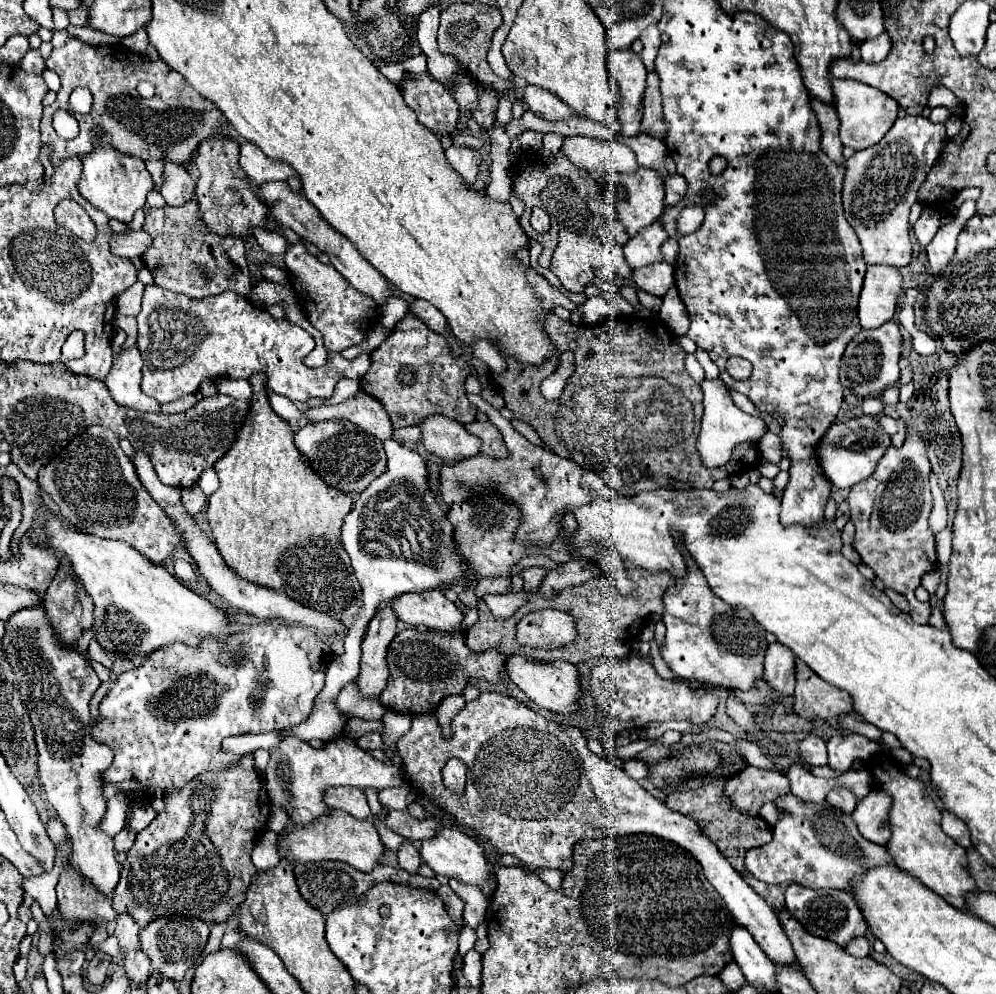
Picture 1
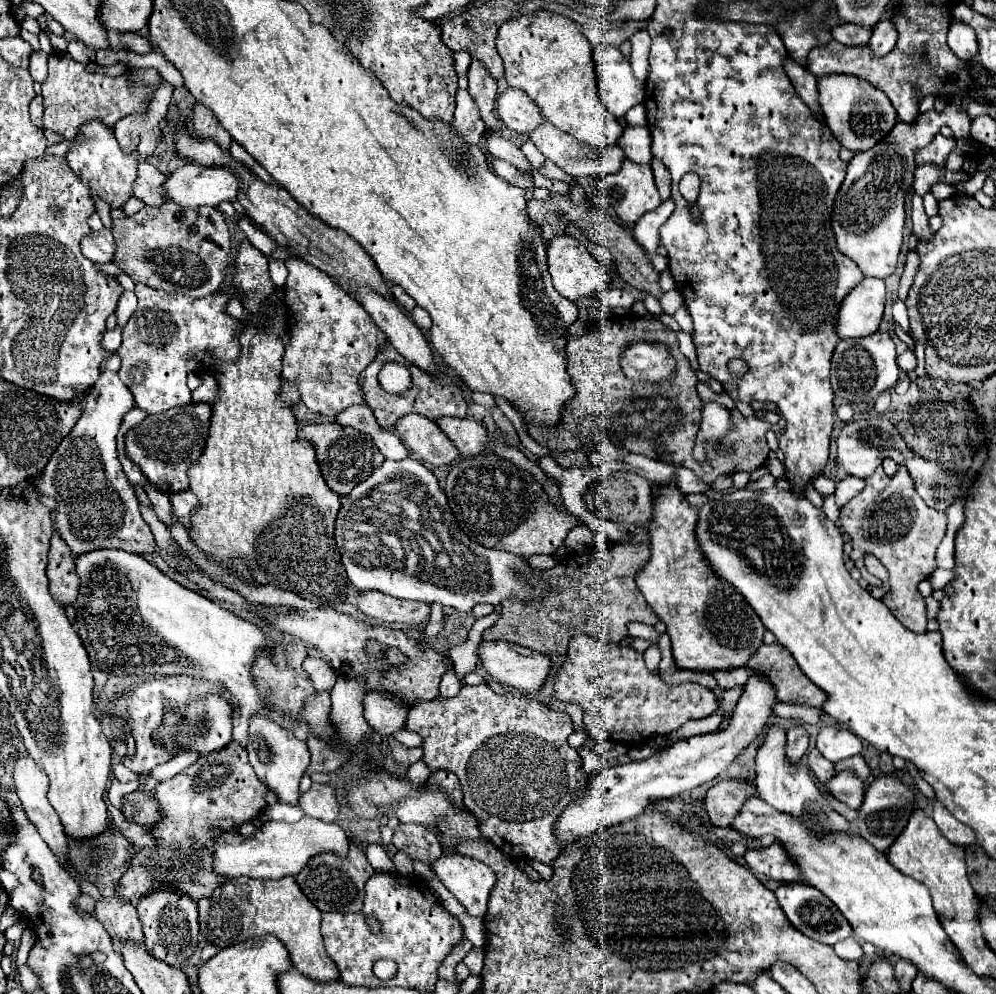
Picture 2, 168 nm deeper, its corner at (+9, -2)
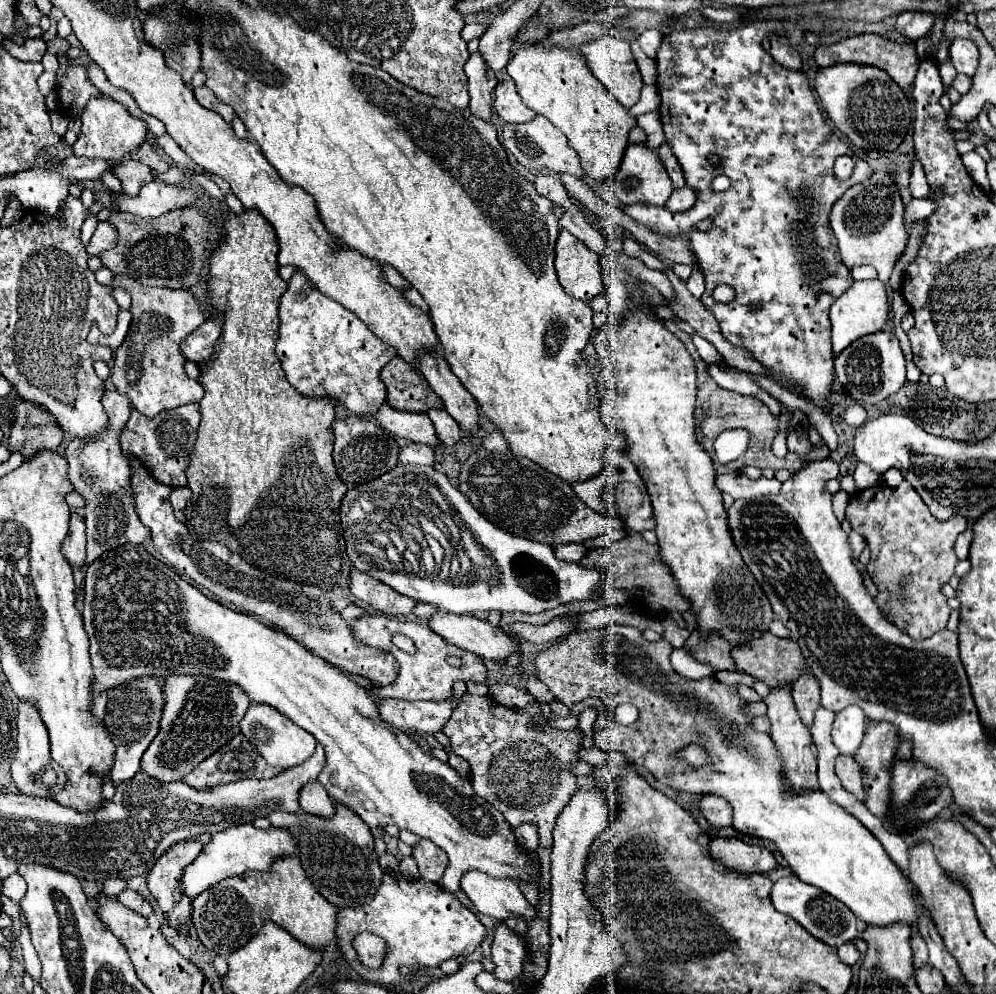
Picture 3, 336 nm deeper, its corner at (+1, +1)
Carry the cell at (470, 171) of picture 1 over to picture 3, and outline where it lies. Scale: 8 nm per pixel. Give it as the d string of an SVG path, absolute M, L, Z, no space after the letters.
M480 53L470 55L468 63L464 65L464 71L468 77L470 111L482 121L492 121L492 91L498 85L496 75L486 69Z

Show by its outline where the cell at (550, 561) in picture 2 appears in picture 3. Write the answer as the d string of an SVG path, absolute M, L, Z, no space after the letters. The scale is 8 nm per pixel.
M568 543L568 545L560 545L558 549L554 549L554 555L562 561L570 561L570 563L576 563L584 557L586 553L586 547L582 543Z

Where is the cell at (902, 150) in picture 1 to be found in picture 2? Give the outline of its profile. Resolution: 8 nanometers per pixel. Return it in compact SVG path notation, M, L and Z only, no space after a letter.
M946 104L942 112L928 110L920 114L916 124L898 122L882 144L876 144L868 152L856 154L848 162L846 180L842 182L834 200L832 230L836 236L836 248L856 262L864 276L888 278L896 272L906 218L904 200L912 188L916 170L914 150L930 144L934 134L938 134L944 125L952 128L955 139L966 137L966 134L970 134L970 122L972 118L962 106Z

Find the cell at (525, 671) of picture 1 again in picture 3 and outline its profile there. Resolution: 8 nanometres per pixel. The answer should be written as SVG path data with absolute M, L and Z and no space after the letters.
M438 611L432 619L430 619L430 629L436 631L440 637L444 637L448 643L470 651L486 661L500 661L506 663L512 655L518 653L518 643L514 637L510 637L508 633L504 633L500 627L492 627L488 621L482 621L478 617L472 615L454 615L454 613L446 613L446 611Z

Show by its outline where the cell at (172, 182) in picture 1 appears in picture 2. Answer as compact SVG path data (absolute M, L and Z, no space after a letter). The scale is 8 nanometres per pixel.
M140 162L138 164L138 178L132 186L132 194L134 198L146 202L148 206L158 206L164 204L162 200L162 184L164 184L166 176L156 170L152 164L148 162Z

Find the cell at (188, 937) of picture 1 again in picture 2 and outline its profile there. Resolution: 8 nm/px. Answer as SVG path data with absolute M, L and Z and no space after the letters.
M158 888L142 896L142 900L138 902L138 914L144 926L144 944L154 958L170 966L182 966L184 960L192 956L198 944L198 932L200 932L196 900L192 900L186 894L174 892L174 890Z

